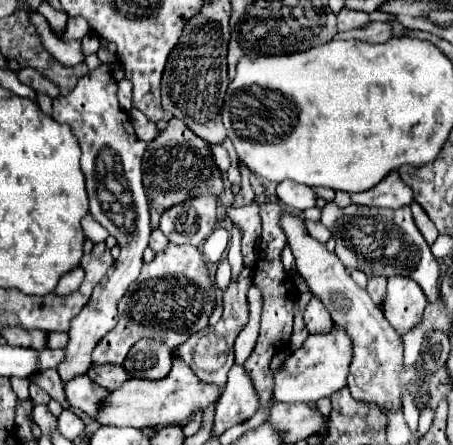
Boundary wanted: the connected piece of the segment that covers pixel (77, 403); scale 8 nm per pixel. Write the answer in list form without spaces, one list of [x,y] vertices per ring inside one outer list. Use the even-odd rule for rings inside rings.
[[[75,376],[69,382],[63,382],[63,390],[69,406],[79,408],[89,416],[95,414],[95,408],[99,408],[103,396],[107,396],[107,388],[99,388],[99,384],[87,376]]]

